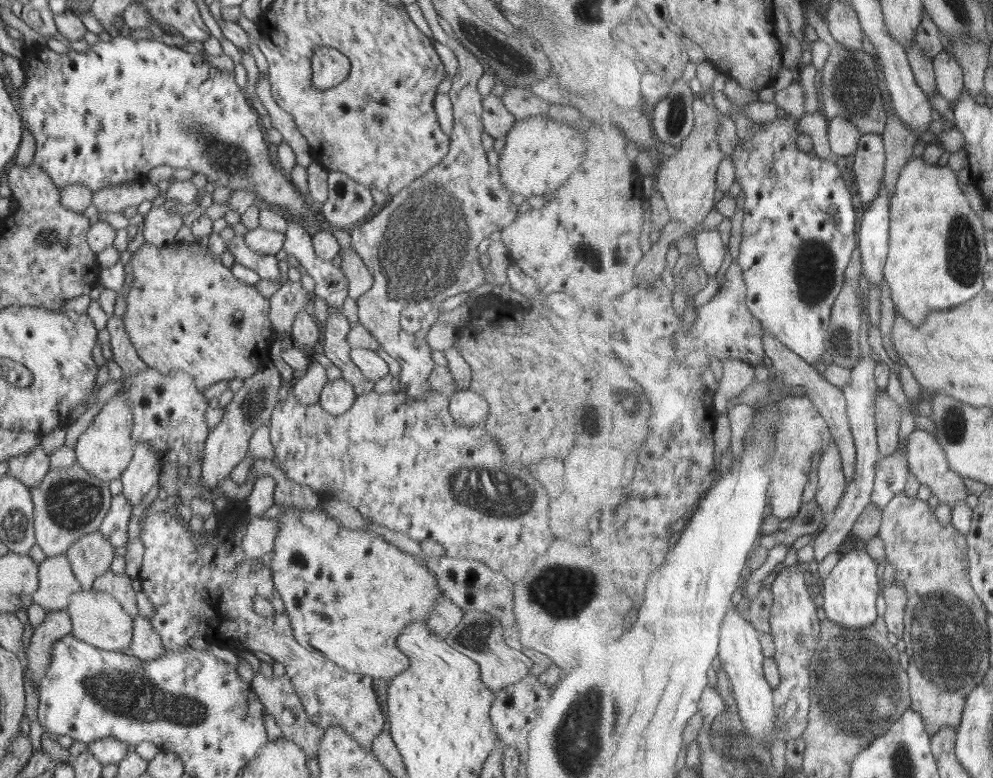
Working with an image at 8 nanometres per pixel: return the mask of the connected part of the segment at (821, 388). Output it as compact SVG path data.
M768 334L766 337L766 344L769 356L774 362L773 370L777 373L777 378L785 384L792 384L803 386L806 388L807 394L809 394L820 407L820 410L827 417L828 422L831 424L833 433L835 434L837 444L840 446L841 452L843 453L845 472L849 477L850 485L851 482L857 477L857 467L859 464L859 453L857 440L852 428L851 416L849 413L849 400L844 393L844 389L840 386L836 386L833 382L830 382L824 374L821 366L814 365L809 360L806 360L798 352L794 352L792 348L788 348L786 343L782 342L782 339L774 334Z

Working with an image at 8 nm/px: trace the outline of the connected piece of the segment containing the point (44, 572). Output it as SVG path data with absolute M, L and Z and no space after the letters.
M66 554L46 557L39 564L38 581L33 602L46 611L67 609L70 596L82 590Z

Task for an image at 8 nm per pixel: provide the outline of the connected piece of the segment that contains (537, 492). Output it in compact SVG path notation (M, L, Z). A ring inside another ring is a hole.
M370 391L369 393L356 396L354 404L345 413L333 415L326 412L320 406L319 402L314 404L302 404L302 402L297 400L296 396L290 392L286 399L280 400L276 407L274 407L270 422L268 423L270 440L272 441L275 455L280 461L280 468L285 472L286 477L290 482L297 484L297 487L308 485L313 489L314 493L329 492L334 495L334 498L344 500L344 502L348 502L352 507L358 509L364 519L373 521L375 524L381 525L386 530L404 532L404 534L407 534L408 538L417 542L428 538L436 540L436 542L442 544L449 557L470 558L470 556L468 556L470 550L476 552L478 561L480 561L480 556L482 556L484 560L490 556L490 560L488 560L488 564L486 565L492 570L502 573L508 578L508 580L512 581L513 584L518 583L518 581L528 573L528 568L534 564L534 561L547 552L548 547L554 540L551 529L549 528L548 492L540 482L537 482L532 470L528 470L528 468L512 468L512 462L509 462L506 459L506 456L501 454L498 440L496 440L494 436L488 435L483 425L471 426L454 422L449 411L450 396L433 391L430 392L430 396L428 396L426 400L414 400L412 403L412 400L409 400L409 398L410 396L408 396L408 401L404 404L404 393L378 393L376 391ZM488 464L498 466L498 496L538 496L538 500L534 502L534 508L528 510L526 514L518 516L518 518L496 518L496 516L482 514L482 512L478 512L478 510L474 510L474 508L470 508L470 506L466 506L466 504L458 504L458 502L454 500L454 496L452 496L452 488L450 488L450 480L452 480L452 476L454 476L456 472L460 472L462 468L466 468L466 466L488 466Z

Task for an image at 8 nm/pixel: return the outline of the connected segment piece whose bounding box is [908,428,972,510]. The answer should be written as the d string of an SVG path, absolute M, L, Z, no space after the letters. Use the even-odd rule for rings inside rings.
M916 428L908 438L908 456L911 463L911 471L919 478L919 481L932 489L933 495L945 502L955 510L962 501L970 499L971 492L968 490L968 478L960 475L952 469L946 449L938 440L937 434L928 430Z

